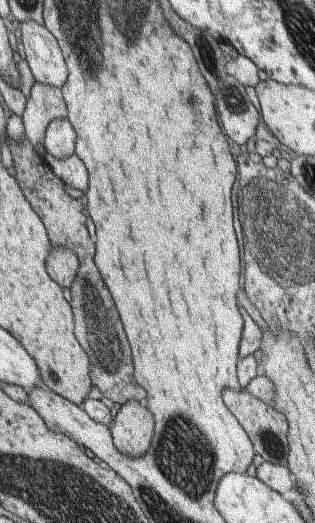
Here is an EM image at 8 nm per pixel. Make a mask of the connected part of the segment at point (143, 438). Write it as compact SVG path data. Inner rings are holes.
M130 400L121 405L110 431L117 450L133 457L144 456L149 450L155 419L144 401Z

